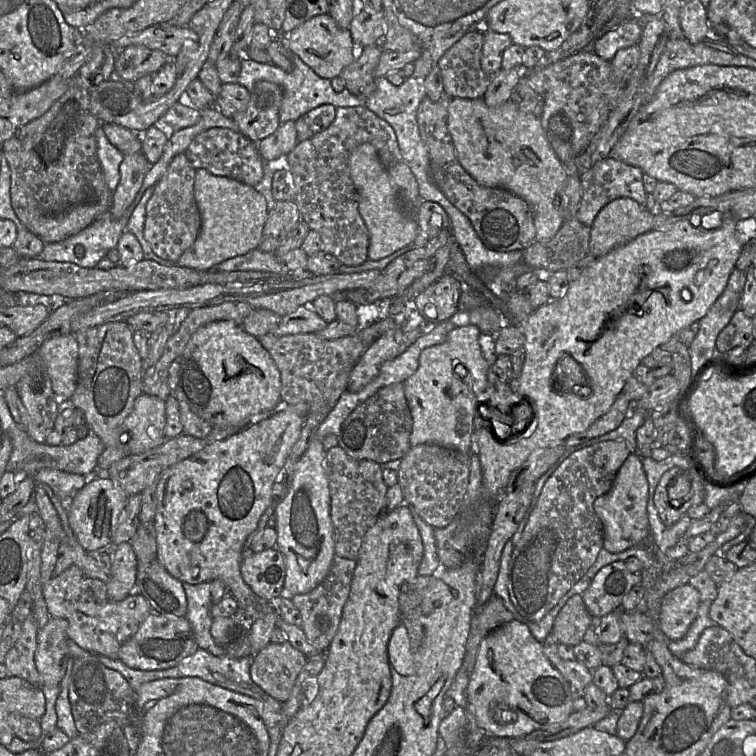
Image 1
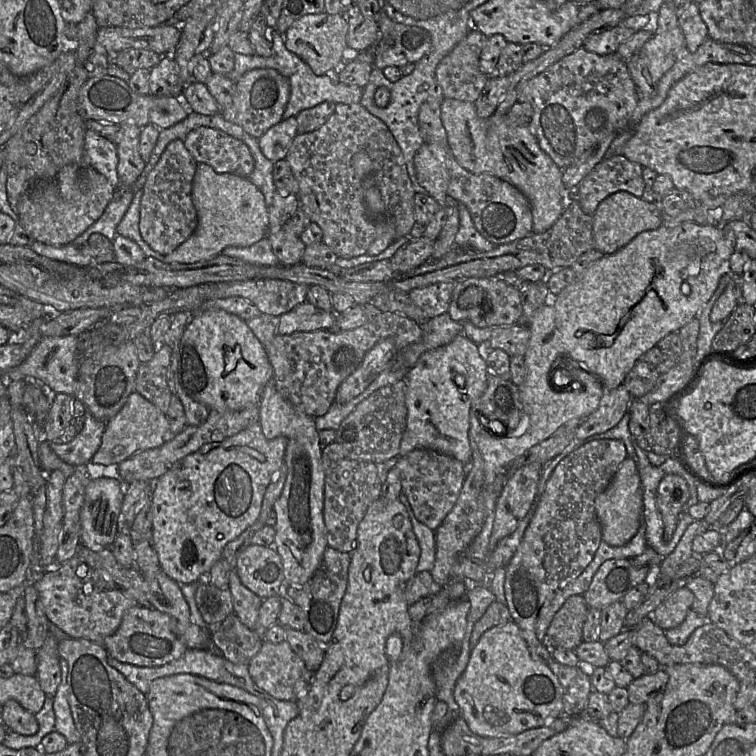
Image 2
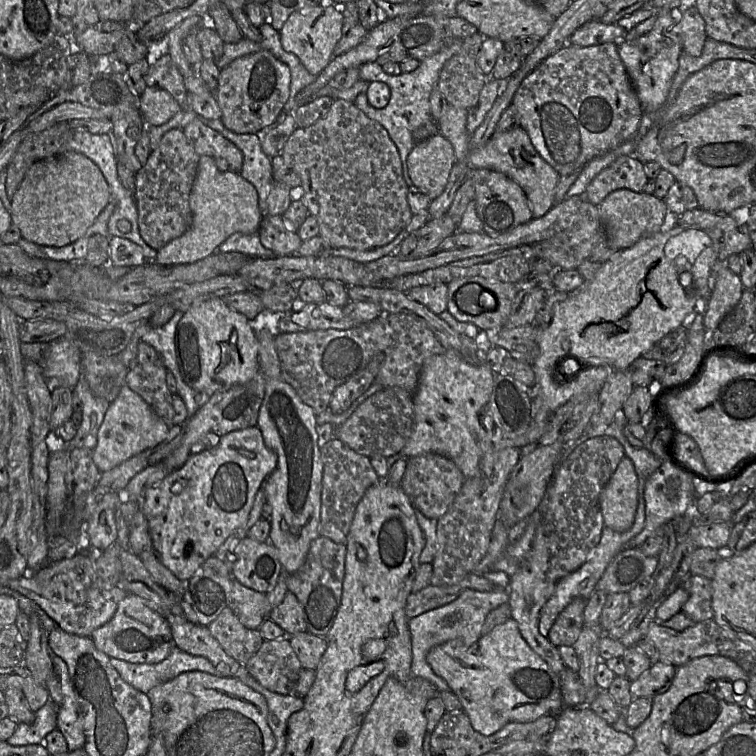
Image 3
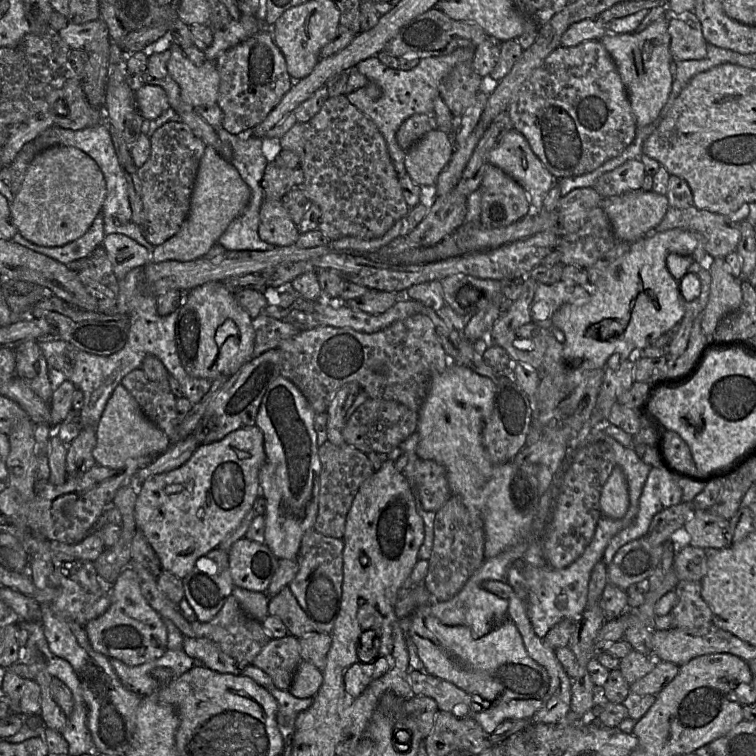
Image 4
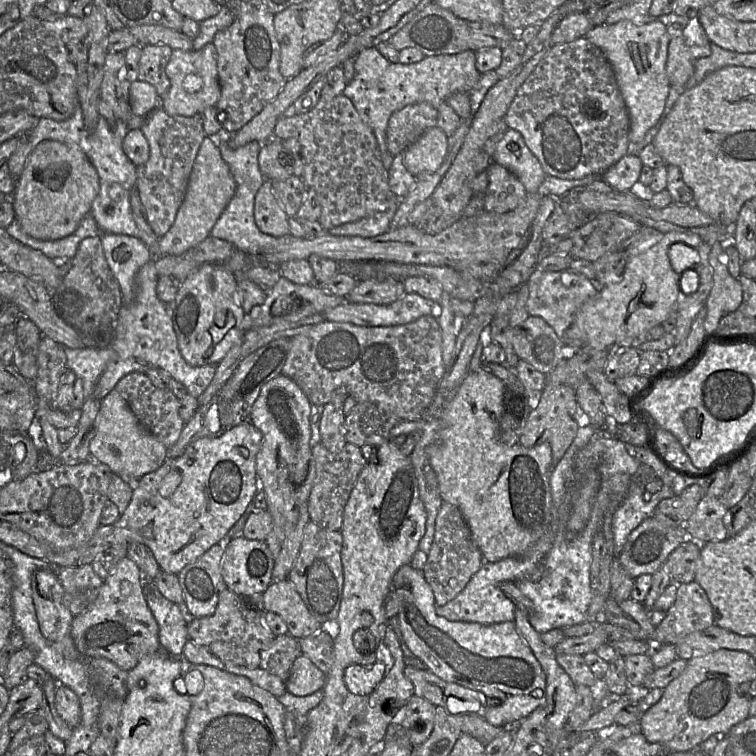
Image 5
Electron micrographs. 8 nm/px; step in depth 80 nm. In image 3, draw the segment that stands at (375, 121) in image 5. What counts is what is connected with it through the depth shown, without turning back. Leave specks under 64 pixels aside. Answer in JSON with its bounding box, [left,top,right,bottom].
[353,40,463,186]

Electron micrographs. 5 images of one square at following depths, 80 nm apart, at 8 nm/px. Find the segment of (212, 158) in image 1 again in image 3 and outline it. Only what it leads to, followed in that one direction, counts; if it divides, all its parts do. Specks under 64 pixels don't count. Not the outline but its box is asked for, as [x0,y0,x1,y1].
[183,119,243,173]

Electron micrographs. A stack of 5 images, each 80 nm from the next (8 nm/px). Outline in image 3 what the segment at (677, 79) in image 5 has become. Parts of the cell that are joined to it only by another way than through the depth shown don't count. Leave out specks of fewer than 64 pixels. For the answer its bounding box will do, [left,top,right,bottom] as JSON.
[674,5,707,57]

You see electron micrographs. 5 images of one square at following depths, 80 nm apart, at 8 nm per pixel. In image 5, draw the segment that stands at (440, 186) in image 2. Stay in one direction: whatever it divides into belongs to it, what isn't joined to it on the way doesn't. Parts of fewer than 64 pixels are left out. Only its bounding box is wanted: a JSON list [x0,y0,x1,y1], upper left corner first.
[403,127,448,176]

